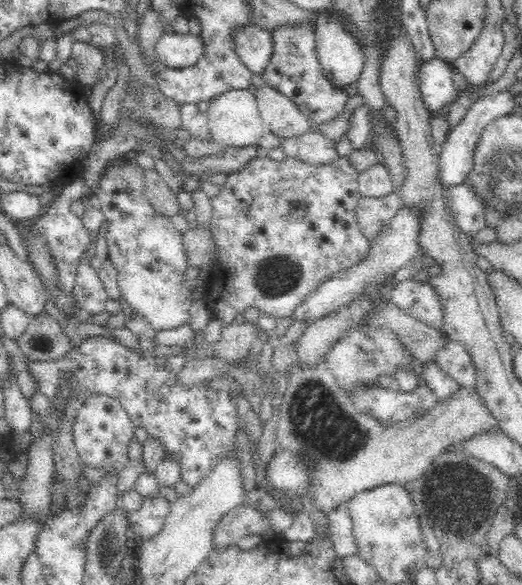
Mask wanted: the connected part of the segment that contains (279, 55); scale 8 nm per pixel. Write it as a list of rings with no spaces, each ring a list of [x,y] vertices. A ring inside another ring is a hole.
[[[276,28],[270,32],[273,34],[275,54],[261,73],[265,83],[291,99],[306,118],[315,124],[338,118],[349,96],[346,91],[334,88],[322,75],[322,68],[318,67],[318,60],[314,57],[314,32],[306,28]]]

